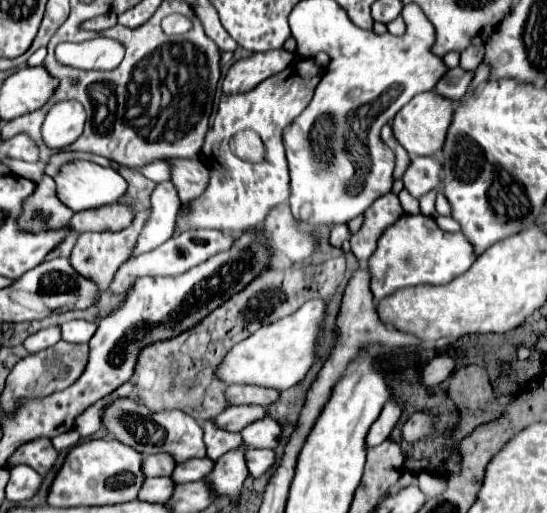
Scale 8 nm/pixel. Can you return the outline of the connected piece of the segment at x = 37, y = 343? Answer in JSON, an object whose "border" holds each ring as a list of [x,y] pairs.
{"border":[[[49,327],[49,329],[41,329],[41,331],[33,333],[33,335],[29,335],[23,345],[25,345],[25,349],[27,349],[29,353],[37,353],[37,351],[41,351],[41,349],[45,349],[45,347],[55,345],[59,339],[61,339],[59,327]]]}

